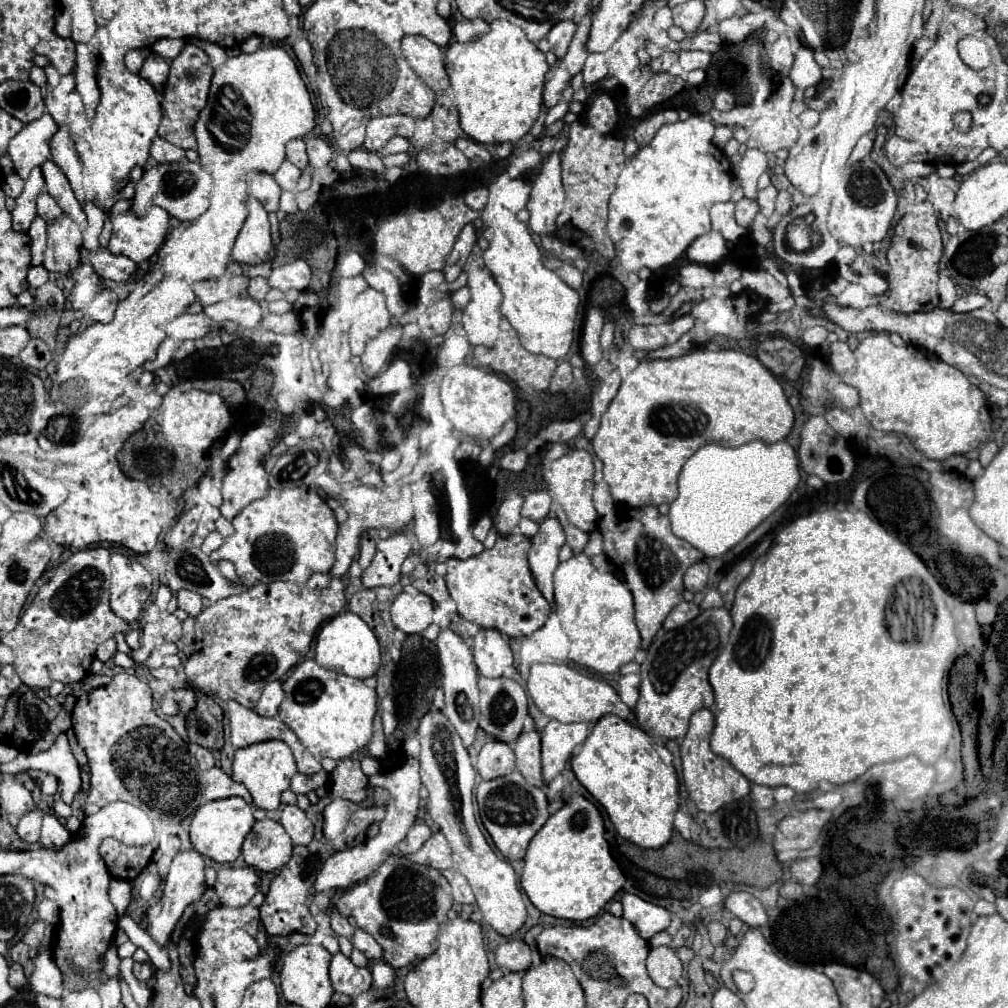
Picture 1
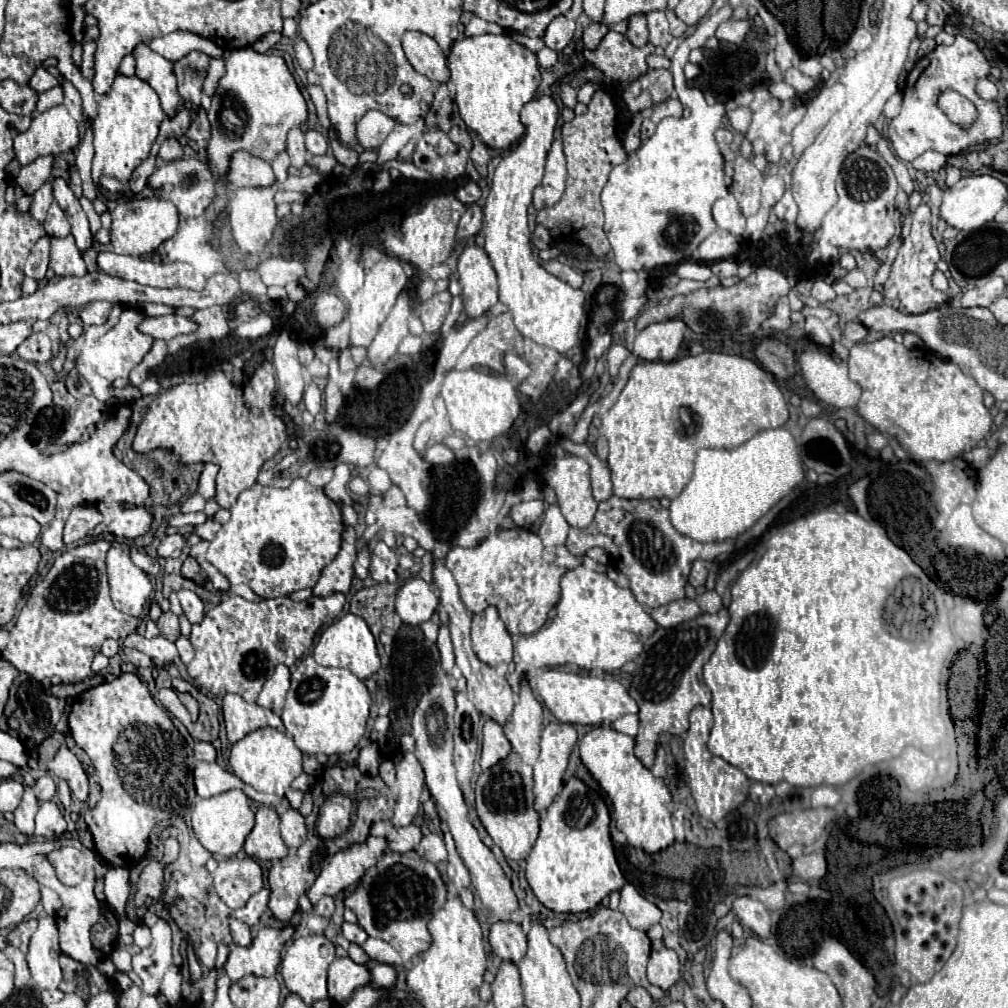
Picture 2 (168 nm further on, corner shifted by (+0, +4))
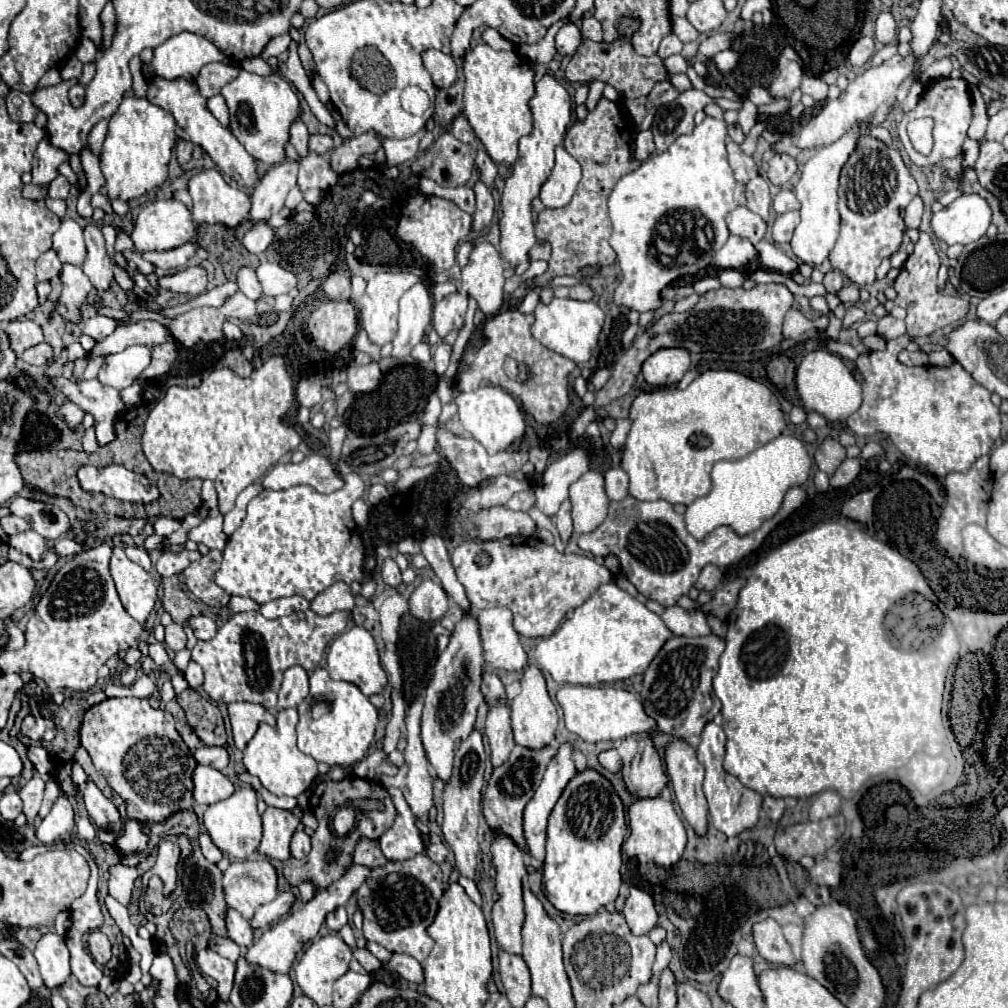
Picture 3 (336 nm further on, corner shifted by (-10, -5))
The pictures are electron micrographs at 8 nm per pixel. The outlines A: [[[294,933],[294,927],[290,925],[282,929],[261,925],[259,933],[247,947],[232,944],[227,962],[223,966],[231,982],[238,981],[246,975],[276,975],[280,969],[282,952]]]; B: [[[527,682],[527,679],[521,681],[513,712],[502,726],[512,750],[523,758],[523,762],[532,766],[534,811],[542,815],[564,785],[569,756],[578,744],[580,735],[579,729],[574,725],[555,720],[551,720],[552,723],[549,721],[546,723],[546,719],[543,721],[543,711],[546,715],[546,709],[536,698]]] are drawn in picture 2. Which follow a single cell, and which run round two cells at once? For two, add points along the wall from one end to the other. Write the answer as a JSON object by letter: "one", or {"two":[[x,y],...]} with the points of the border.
{"A":"one","B":{"two":[[545,722],[539,739],[539,753],[532,765]]}}

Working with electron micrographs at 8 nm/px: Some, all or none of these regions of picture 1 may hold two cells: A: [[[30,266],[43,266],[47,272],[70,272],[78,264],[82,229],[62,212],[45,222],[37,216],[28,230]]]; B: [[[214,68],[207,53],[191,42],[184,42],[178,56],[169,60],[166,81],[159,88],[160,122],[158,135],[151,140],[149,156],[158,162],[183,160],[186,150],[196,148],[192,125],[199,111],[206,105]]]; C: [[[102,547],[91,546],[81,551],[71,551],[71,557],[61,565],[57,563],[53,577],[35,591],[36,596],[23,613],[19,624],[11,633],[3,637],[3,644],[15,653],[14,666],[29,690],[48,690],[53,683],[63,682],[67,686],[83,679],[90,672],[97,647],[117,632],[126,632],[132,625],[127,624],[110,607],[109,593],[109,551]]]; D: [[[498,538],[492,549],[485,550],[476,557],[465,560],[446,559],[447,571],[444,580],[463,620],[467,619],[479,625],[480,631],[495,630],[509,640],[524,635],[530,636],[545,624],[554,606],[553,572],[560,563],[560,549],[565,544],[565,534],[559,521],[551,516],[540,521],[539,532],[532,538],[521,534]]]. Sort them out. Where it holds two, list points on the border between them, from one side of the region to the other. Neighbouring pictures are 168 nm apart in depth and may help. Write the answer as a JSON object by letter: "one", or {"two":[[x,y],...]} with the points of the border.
{"A":{"two":[[47,222],[45,225],[46,241],[41,261],[42,265]]},"B":{"two":[[158,135],[181,146],[185,150]]},"C":"one","D":{"two":[[532,538],[529,550],[526,553],[527,568],[534,586],[552,607]]}}

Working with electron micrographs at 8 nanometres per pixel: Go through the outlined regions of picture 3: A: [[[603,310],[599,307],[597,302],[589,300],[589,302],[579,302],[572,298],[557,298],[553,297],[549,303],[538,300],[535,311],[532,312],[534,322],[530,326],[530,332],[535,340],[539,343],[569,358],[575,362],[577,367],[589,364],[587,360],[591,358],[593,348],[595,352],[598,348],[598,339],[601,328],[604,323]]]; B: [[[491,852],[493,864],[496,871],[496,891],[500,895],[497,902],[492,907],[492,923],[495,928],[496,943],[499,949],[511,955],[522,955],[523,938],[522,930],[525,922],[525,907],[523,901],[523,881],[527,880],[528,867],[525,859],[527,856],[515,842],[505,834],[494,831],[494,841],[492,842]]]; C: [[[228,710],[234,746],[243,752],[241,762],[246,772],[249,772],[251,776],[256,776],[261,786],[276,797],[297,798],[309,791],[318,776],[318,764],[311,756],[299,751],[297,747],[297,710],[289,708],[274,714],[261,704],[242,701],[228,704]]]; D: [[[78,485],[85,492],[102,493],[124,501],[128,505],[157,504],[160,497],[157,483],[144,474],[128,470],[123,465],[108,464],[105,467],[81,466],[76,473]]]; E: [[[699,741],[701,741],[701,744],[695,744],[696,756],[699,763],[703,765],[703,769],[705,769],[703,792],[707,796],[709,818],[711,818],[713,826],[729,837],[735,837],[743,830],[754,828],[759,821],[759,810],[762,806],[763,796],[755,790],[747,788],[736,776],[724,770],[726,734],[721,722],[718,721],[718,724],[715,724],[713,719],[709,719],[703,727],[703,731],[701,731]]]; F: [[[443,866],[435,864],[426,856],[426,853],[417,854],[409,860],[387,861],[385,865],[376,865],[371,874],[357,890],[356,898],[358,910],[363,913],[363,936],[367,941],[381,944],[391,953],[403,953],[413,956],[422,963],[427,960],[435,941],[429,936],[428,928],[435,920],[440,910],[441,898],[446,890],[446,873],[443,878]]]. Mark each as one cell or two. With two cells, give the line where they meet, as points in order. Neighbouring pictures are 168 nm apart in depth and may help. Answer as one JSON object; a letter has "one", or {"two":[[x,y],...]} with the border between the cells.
{"A":"one","B":"one","C":{"two":[[275,714],[275,723],[273,725],[262,723],[250,738],[243,751]]},"D":"one","E":"one","F":"one"}

